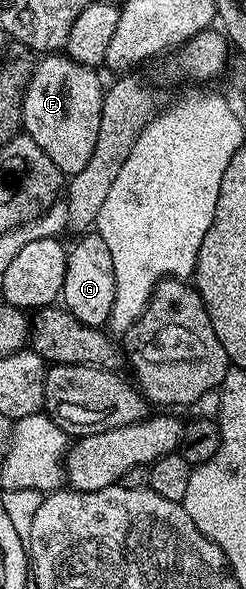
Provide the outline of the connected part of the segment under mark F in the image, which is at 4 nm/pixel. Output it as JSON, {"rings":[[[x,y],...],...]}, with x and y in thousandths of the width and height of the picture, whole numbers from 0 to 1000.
{"rings":[[[191,92],[146,107],[134,132],[102,153],[93,224],[215,268],[215,282],[272,302],[346,289],[378,263],[378,248],[394,248],[427,154],[402,126],[390,117],[297,105],[264,92]]]}

